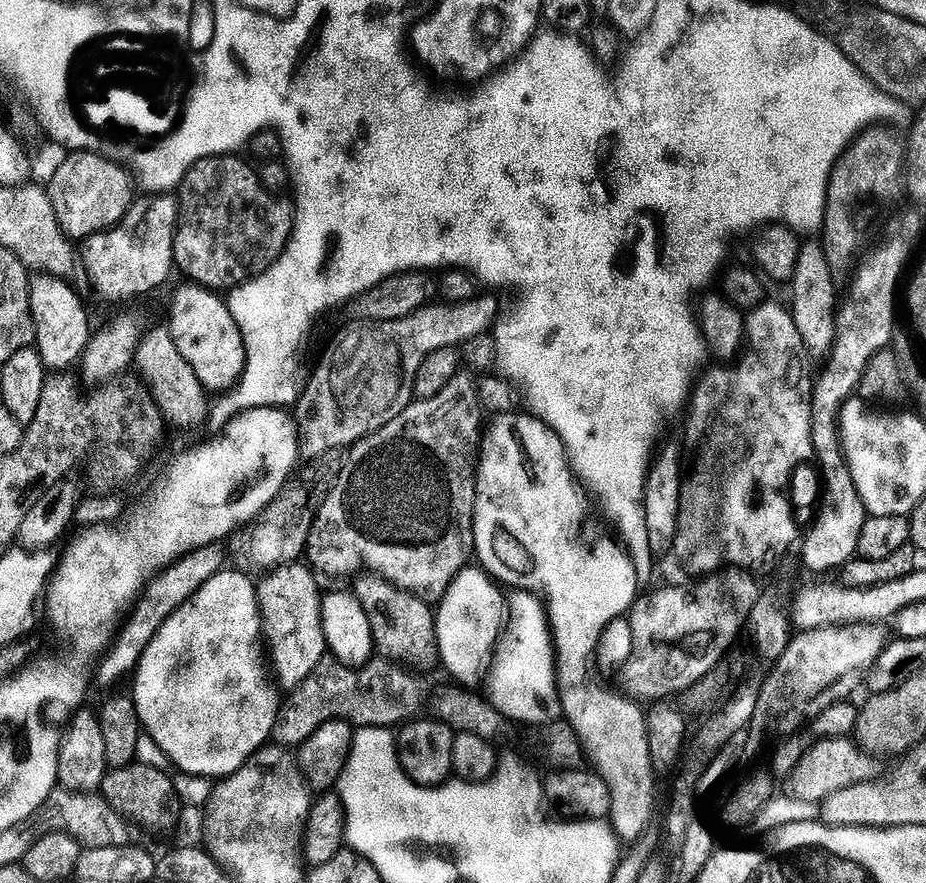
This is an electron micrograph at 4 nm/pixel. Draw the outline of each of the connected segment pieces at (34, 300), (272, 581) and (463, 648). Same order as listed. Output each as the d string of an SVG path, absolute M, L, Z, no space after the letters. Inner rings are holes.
M35 275L29 281L30 306L36 326L35 347L46 368L52 364L72 364L83 357L90 340L88 316L82 303L77 302L71 290L57 277Z
M284 562L271 569L263 577L265 580L259 581L256 590L262 636L270 653L275 679L281 689L286 688L284 690L296 689L304 679L313 675L325 662L328 652L320 609L322 591L320 592L319 586L316 585L317 573L307 563L290 563Z
M479 566L464 568L452 579L452 585L444 599L439 601L435 609L436 645L440 648L440 664L448 667L452 676L468 676L476 672L484 664L484 659L492 652L492 646L500 636L500 615L504 612L504 596L499 592L491 576Z

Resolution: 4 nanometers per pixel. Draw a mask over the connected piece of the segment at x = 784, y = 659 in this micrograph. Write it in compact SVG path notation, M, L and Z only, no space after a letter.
M883 623L826 625L824 628L797 631L789 639L788 648L775 661L772 677L764 681L751 727L747 729L748 744L756 748L764 736L779 732L795 733L807 725L818 713L834 706L839 700L849 699L862 680L856 675L871 672L874 662L888 647L890 632Z

